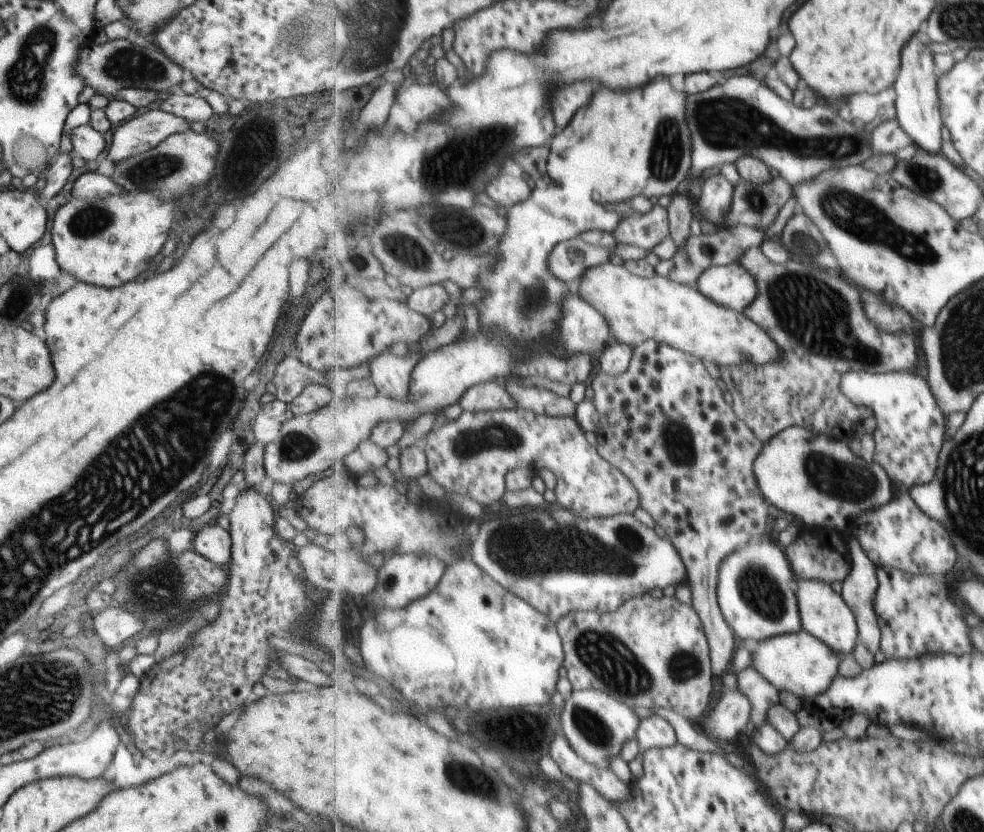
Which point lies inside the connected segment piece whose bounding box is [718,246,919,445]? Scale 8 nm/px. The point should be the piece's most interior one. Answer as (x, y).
(797, 300)

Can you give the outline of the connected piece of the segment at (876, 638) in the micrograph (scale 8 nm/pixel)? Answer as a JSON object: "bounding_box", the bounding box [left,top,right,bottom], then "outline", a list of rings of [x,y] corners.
{"bounding_box":[841,536,882,654],"outline":[[[853,536],[849,542],[854,567],[849,578],[842,583],[841,593],[858,622],[858,640],[861,640],[873,654],[877,654],[882,650],[882,626],[876,611],[876,594],[879,588],[876,564],[873,564],[869,556],[863,552],[857,536]]]}

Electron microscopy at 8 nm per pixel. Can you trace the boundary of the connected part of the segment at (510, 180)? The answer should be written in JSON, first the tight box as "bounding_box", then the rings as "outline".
{"bounding_box":[486,173,531,210],"outline":[[[499,173],[486,188],[493,204],[504,206],[507,210],[514,204],[531,196],[531,186],[521,177]]]}

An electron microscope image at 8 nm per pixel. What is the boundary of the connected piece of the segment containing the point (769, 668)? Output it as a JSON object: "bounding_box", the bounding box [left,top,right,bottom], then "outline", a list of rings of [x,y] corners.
{"bounding_box":[754,632,841,700],"outline":[[[801,632],[779,635],[755,644],[754,664],[779,690],[788,690],[804,699],[816,700],[827,694],[831,683],[839,676],[841,655],[813,633]]]}

